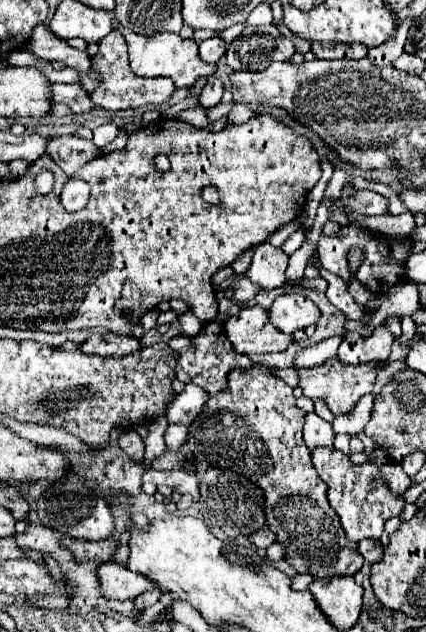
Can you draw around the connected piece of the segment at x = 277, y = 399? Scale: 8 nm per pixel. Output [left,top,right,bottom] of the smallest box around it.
[188,366,364,578]

